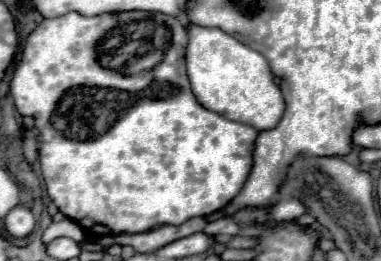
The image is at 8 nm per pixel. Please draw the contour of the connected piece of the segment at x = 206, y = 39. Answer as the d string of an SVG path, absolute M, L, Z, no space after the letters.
M200 25L188 29L186 69L198 103L226 119L252 125L256 131L268 131L276 127L280 115L284 115L284 97L274 83L268 61L232 35L224 35L220 29Z

